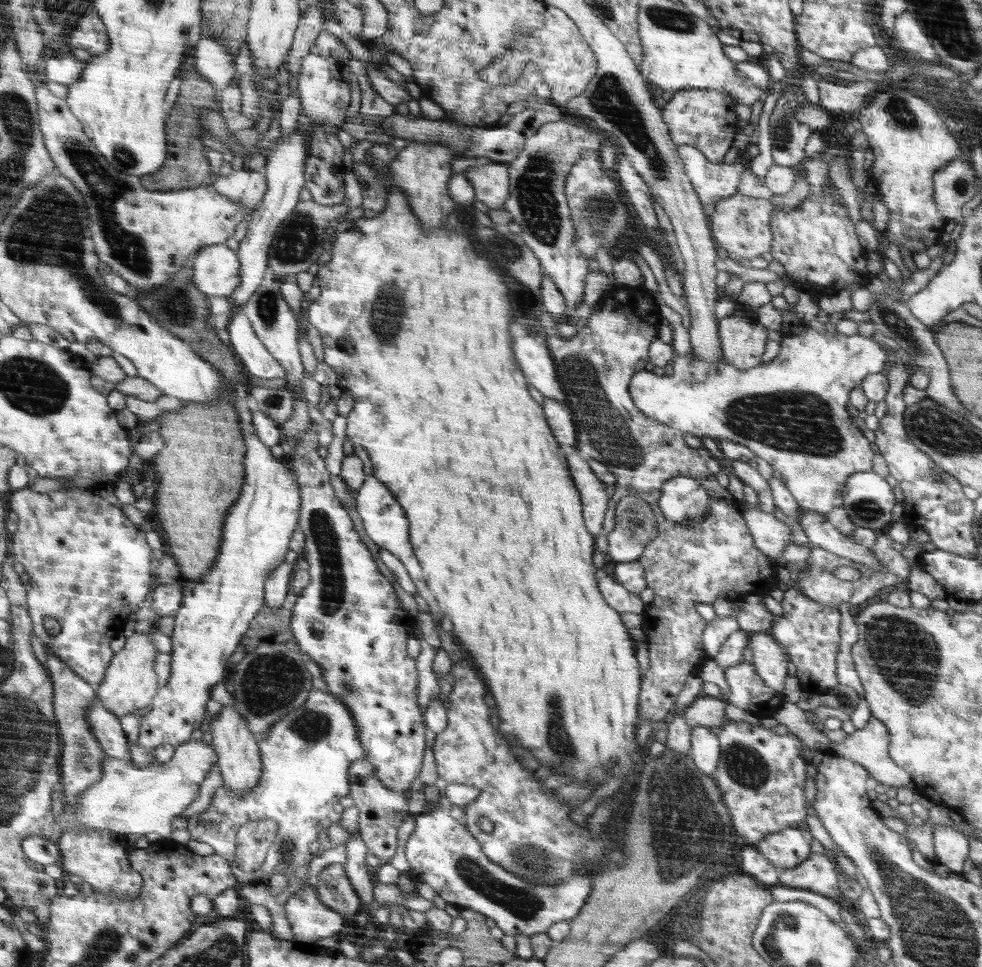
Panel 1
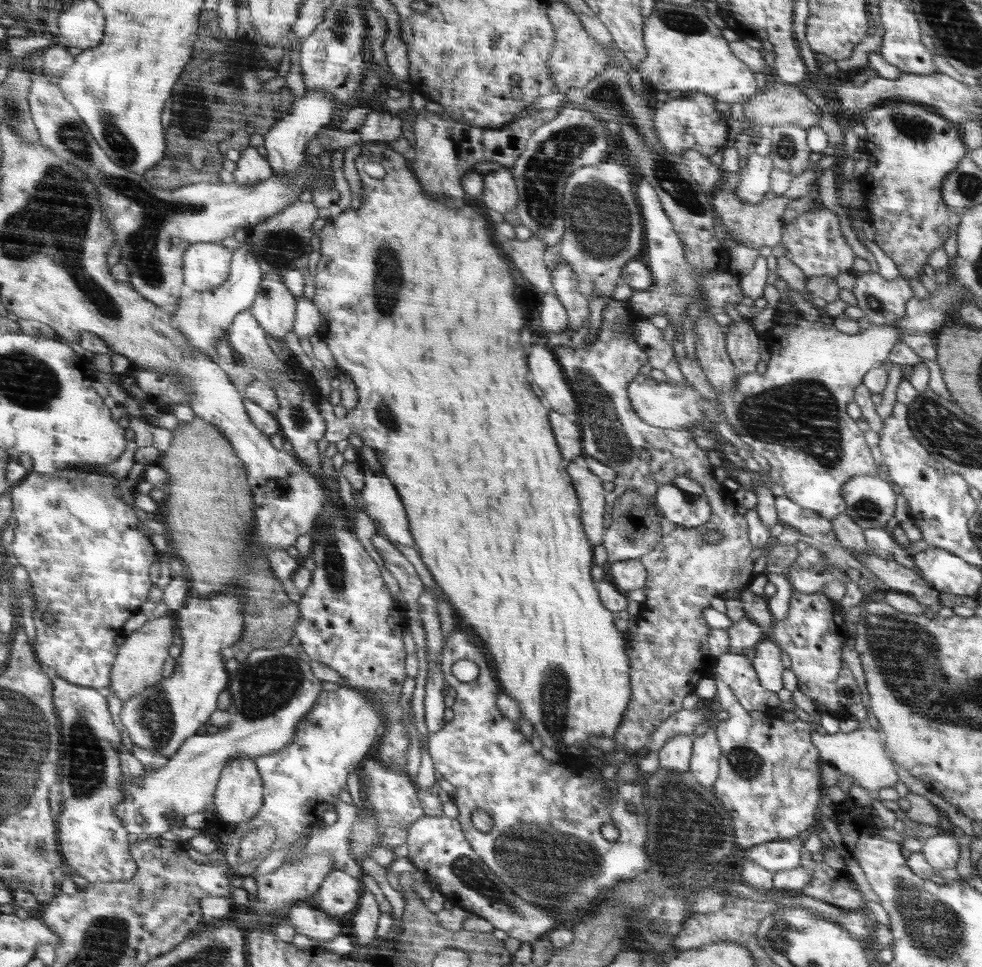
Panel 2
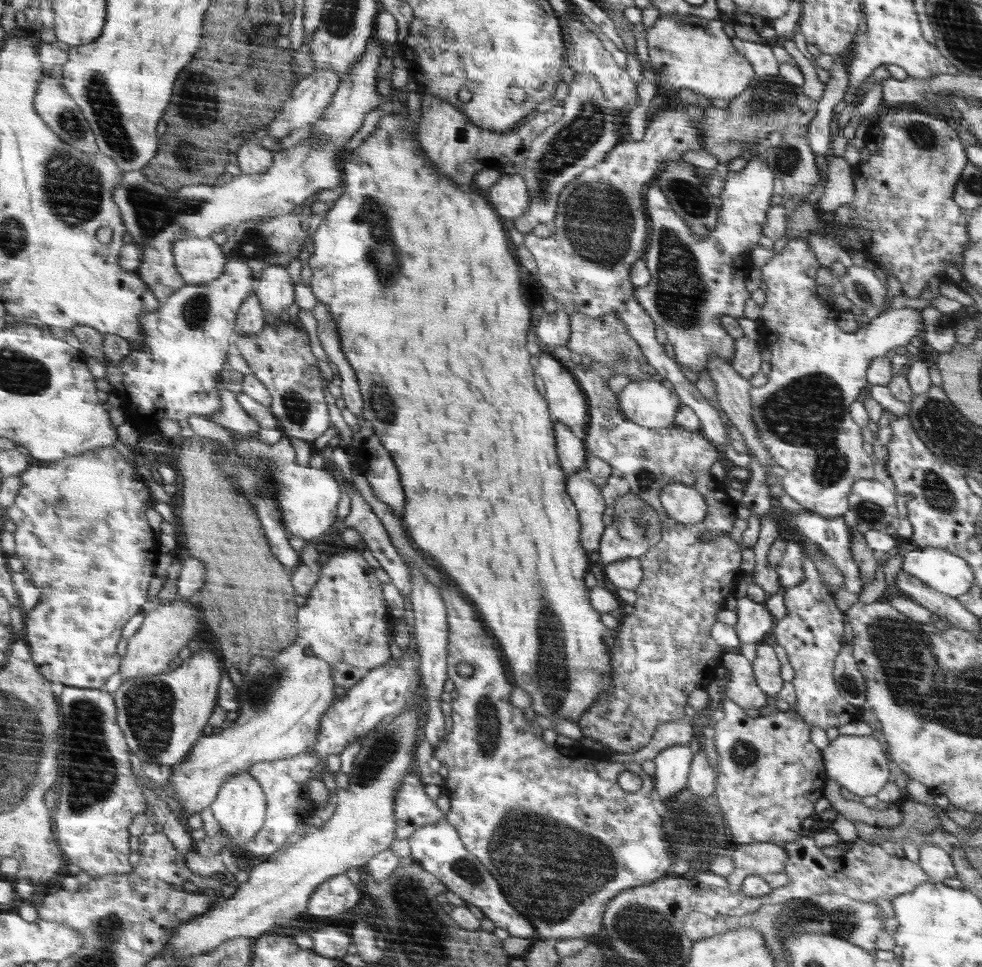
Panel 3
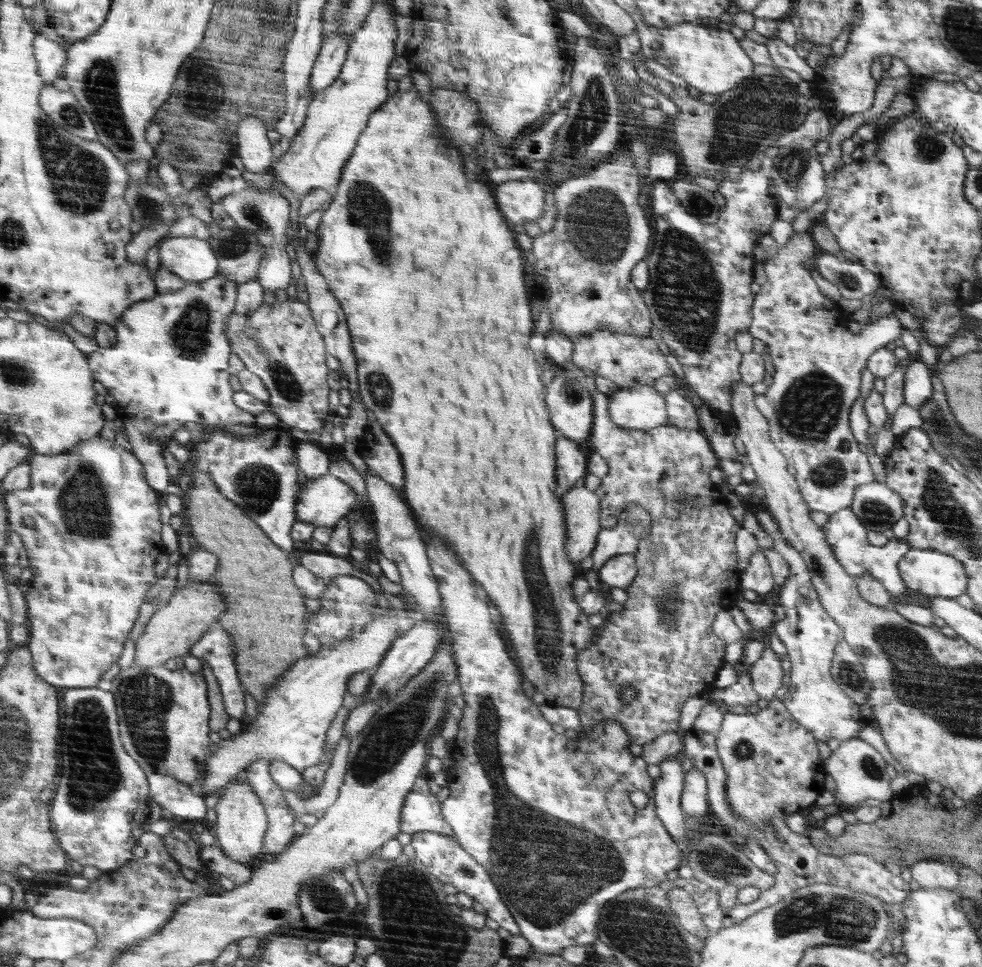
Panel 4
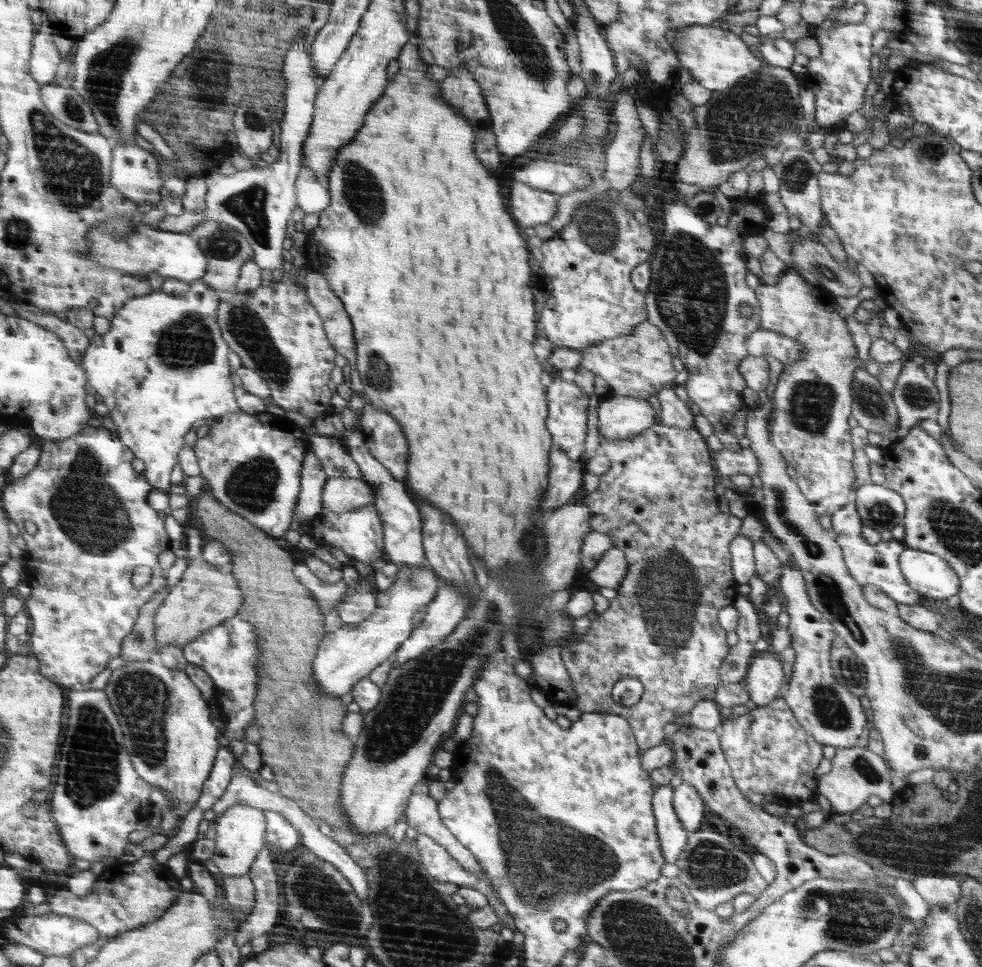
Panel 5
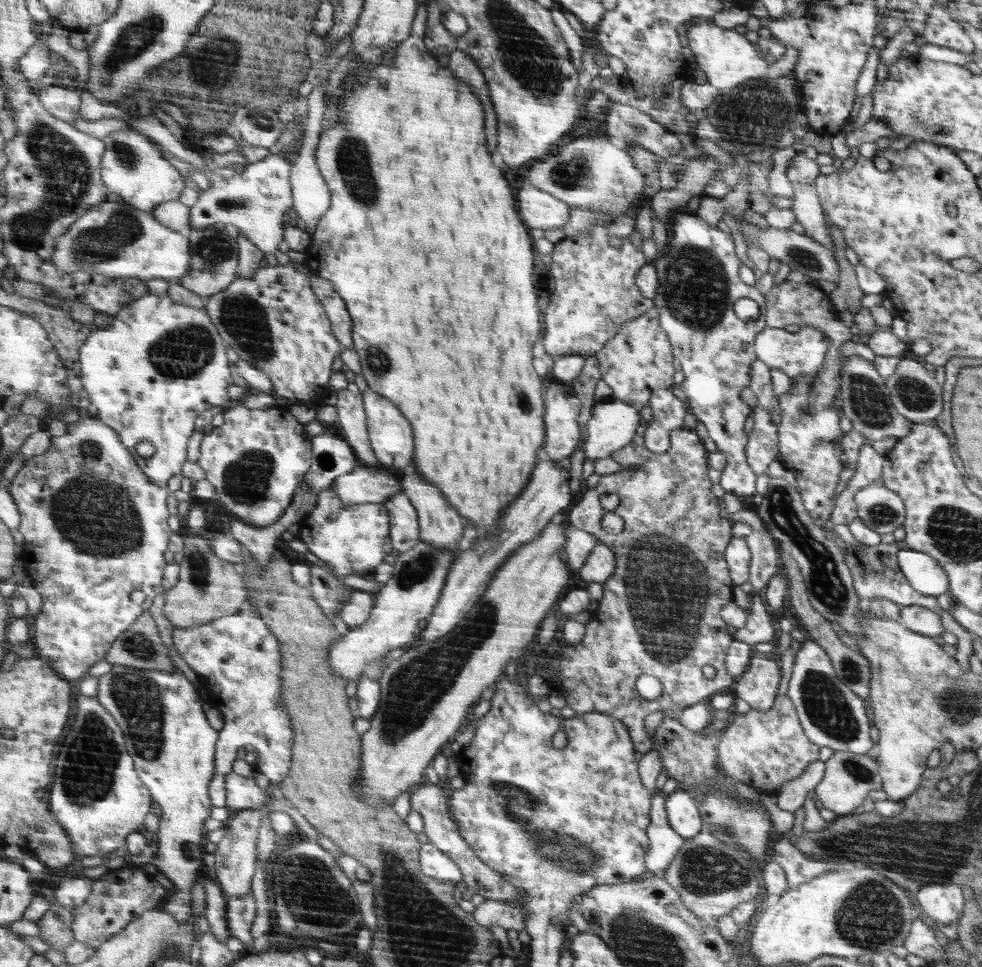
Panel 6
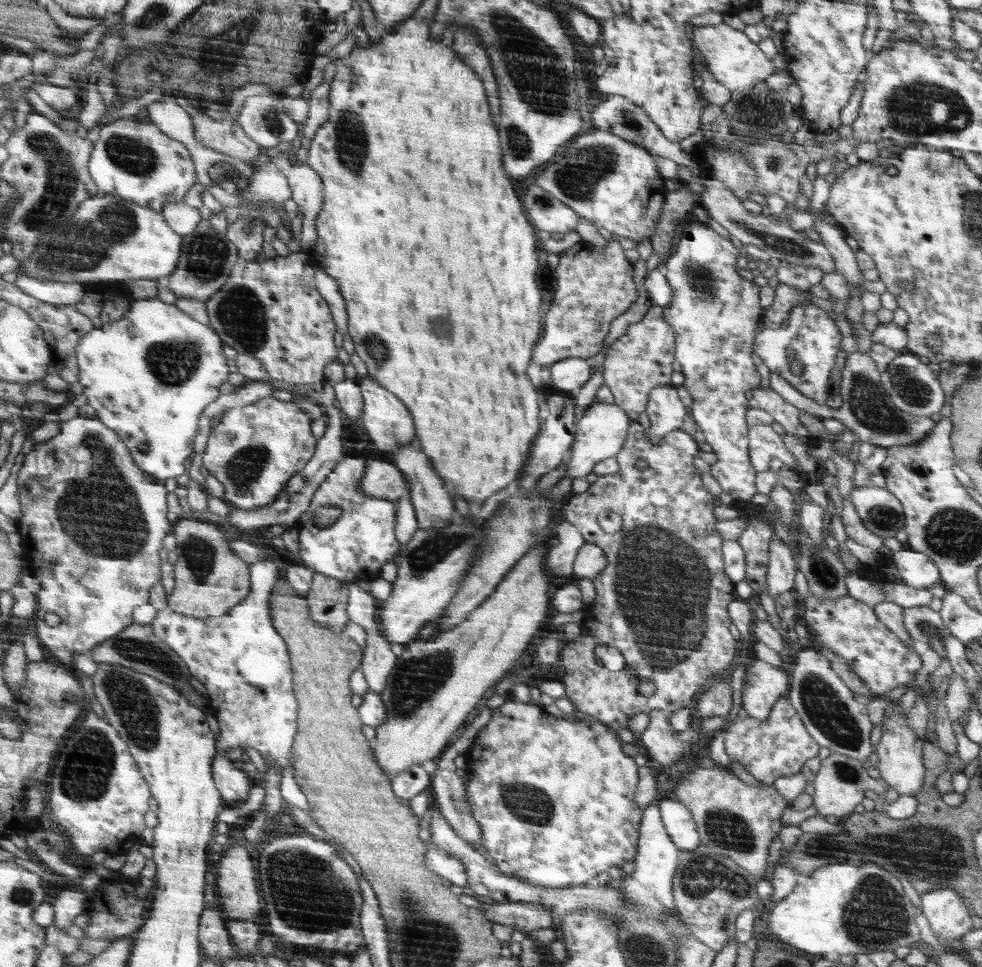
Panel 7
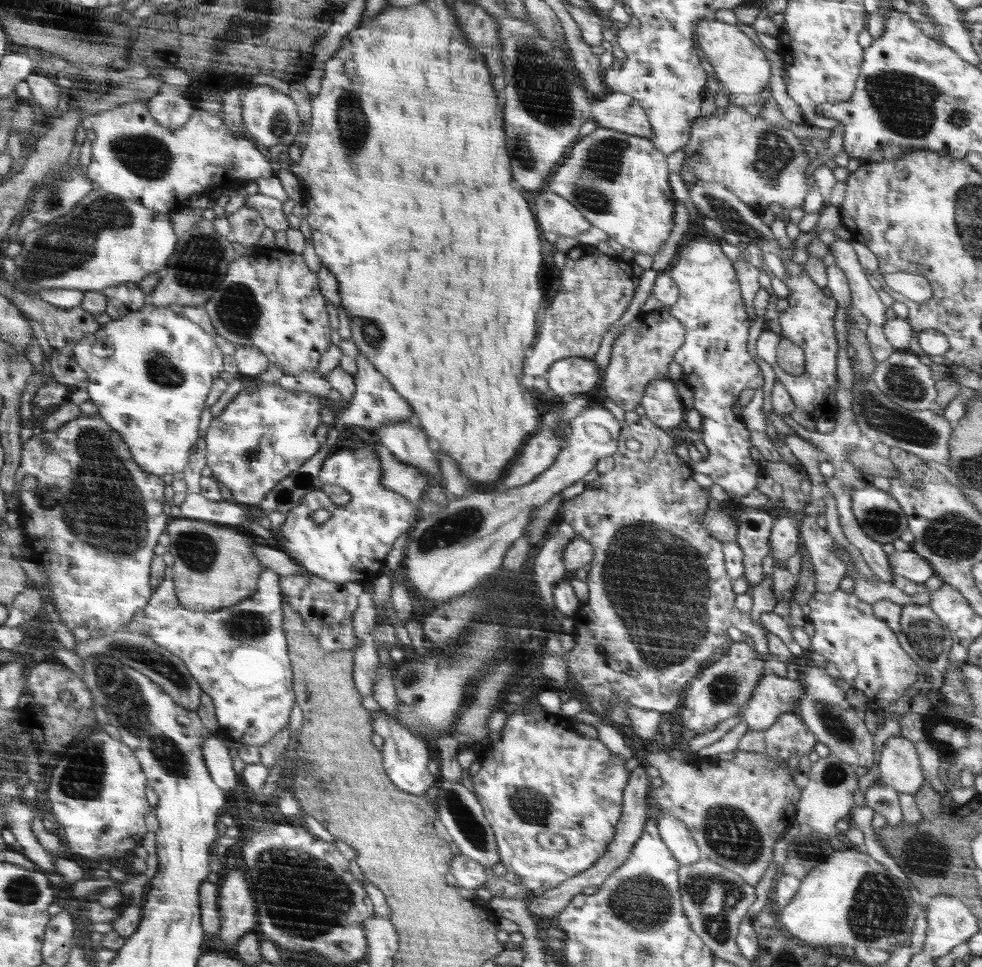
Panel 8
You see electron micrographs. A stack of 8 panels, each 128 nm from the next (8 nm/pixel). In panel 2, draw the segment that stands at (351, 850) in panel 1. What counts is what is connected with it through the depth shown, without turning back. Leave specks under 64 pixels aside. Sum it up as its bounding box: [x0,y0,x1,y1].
[352,887,381,950]

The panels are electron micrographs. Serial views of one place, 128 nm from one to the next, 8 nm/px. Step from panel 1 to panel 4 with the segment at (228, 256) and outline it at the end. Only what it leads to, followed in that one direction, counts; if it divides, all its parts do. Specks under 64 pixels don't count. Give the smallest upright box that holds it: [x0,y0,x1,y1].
[159,236,220,283]

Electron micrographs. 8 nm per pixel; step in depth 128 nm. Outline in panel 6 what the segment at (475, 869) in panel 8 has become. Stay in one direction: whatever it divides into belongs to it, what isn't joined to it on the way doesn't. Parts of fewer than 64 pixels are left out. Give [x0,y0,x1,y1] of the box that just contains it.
[419,843,464,882]

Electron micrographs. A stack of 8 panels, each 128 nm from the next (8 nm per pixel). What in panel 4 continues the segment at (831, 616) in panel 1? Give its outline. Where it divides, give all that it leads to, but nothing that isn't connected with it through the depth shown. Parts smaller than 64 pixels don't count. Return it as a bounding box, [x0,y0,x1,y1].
[752,498,866,742]

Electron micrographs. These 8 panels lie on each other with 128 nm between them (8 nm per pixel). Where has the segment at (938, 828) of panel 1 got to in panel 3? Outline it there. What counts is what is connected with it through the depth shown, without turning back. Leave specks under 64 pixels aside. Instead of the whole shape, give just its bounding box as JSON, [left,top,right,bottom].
[919,843,958,882]

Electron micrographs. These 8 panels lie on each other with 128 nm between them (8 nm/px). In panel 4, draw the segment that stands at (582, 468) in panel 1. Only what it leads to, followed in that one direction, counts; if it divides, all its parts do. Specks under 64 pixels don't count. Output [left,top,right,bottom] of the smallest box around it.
[562,486,602,563]

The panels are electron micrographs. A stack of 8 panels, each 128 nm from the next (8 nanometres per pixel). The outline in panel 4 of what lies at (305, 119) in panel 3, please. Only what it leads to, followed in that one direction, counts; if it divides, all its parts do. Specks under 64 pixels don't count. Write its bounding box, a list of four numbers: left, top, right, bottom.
[309,32,349,93]

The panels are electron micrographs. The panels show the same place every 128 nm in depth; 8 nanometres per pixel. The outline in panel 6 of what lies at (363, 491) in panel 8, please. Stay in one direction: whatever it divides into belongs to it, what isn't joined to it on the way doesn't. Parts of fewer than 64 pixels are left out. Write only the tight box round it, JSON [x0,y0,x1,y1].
[298,487,393,578]

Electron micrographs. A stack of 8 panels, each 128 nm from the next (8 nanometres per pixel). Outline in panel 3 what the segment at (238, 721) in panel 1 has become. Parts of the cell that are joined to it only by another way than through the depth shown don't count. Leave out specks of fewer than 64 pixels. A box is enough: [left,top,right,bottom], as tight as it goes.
[211,771,267,848]

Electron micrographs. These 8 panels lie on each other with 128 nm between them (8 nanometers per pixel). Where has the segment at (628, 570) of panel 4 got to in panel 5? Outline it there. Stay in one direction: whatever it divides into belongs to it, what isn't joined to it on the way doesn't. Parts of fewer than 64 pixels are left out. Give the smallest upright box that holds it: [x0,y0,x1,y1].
[588,546,629,589]

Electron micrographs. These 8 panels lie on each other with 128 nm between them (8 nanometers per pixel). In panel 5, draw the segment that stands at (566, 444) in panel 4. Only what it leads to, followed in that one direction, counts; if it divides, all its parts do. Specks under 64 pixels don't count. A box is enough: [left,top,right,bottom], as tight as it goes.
[544,450,582,512]

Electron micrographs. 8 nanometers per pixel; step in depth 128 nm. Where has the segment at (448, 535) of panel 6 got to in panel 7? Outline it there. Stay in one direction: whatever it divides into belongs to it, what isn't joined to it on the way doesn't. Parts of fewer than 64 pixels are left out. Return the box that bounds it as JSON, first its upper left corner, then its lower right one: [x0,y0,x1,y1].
[389,442,454,529]

